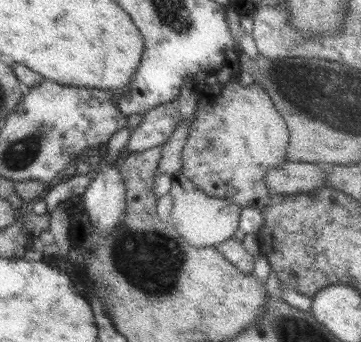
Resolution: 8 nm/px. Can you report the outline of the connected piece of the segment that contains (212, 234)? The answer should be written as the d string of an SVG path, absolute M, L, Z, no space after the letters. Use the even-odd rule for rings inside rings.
M180 171L171 174L171 186L167 191L172 200L169 221L175 231L192 247L215 246L234 237L234 231L239 229L239 215L241 207L231 203L228 199L206 195Z

